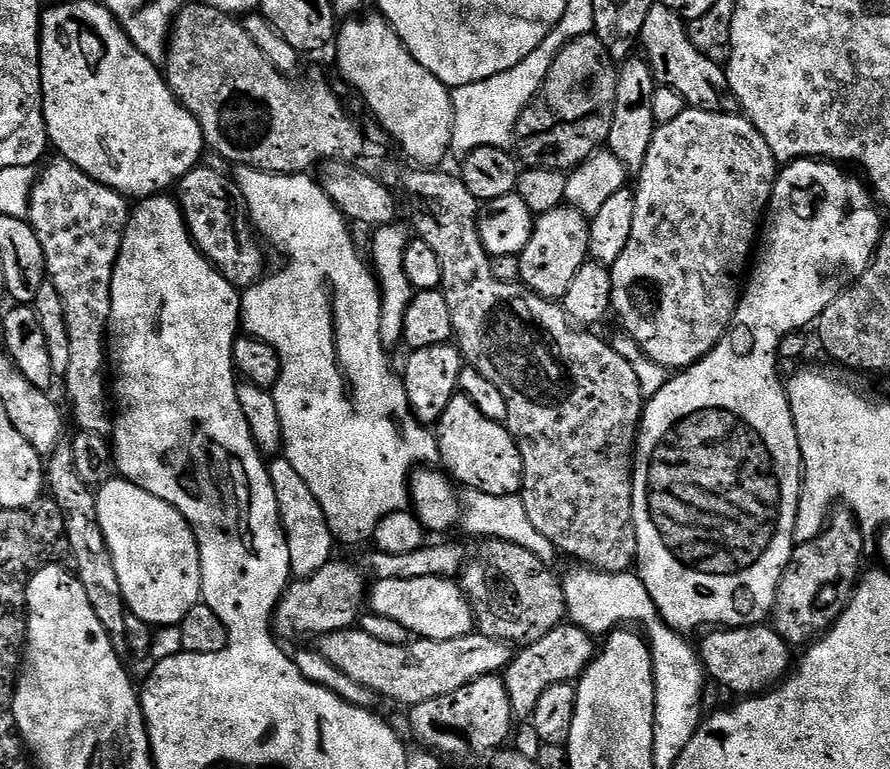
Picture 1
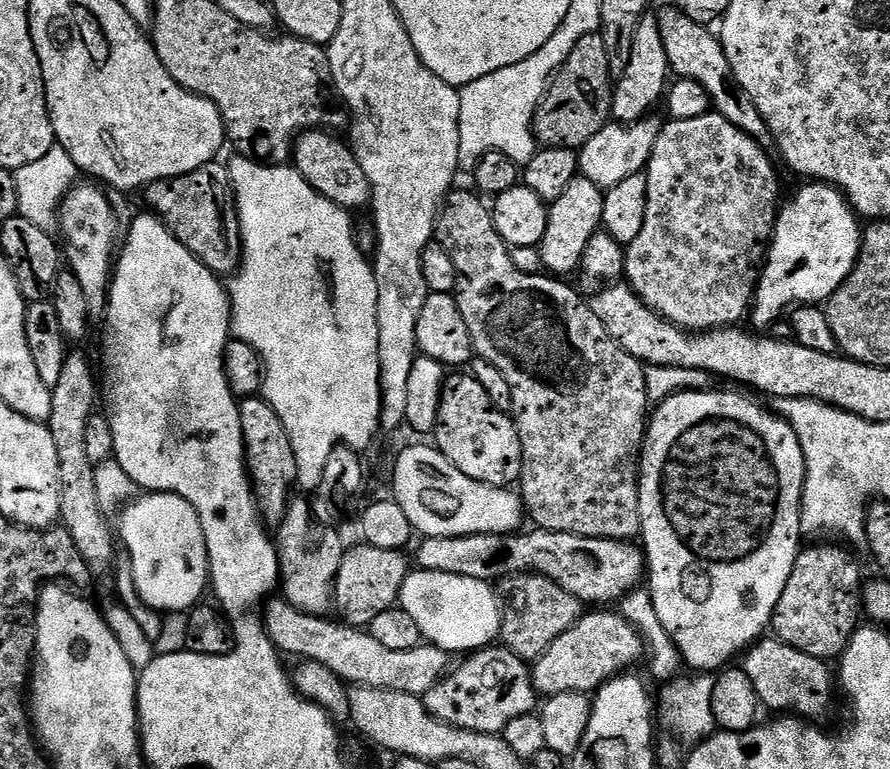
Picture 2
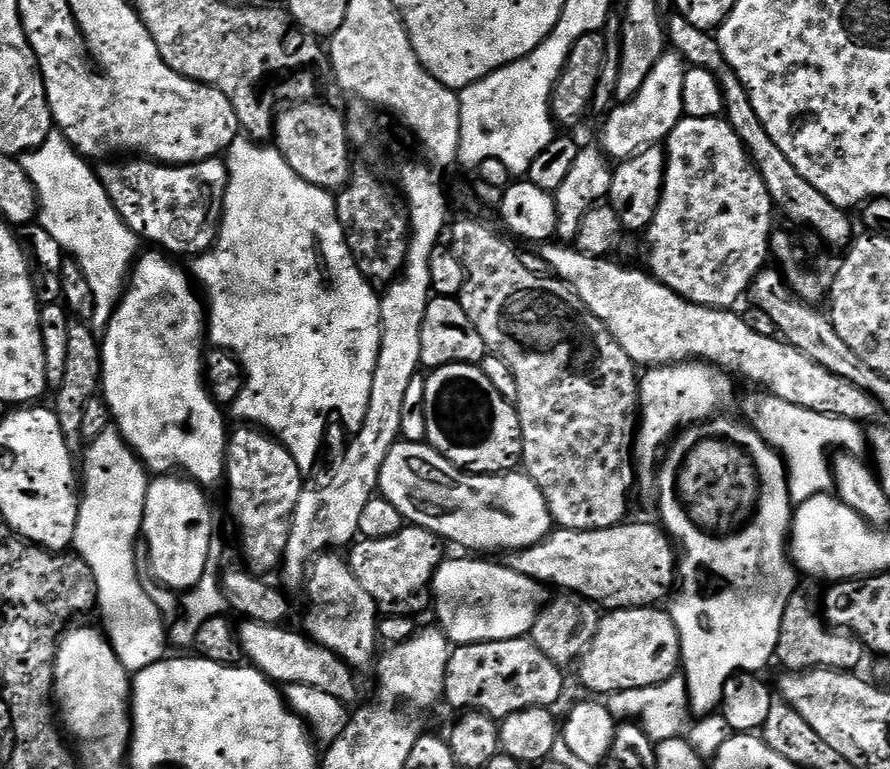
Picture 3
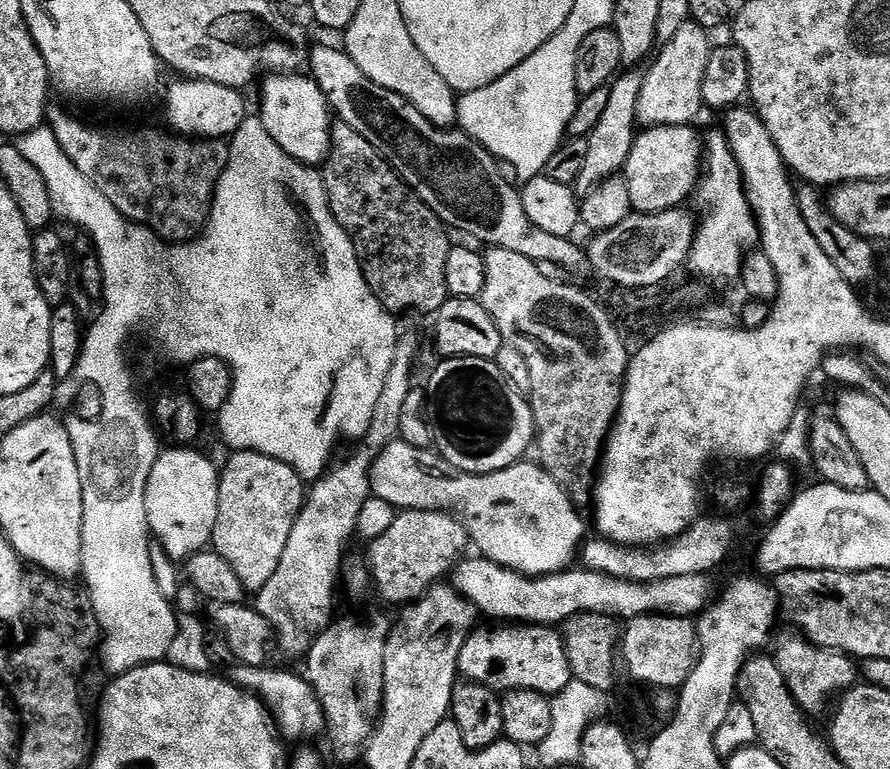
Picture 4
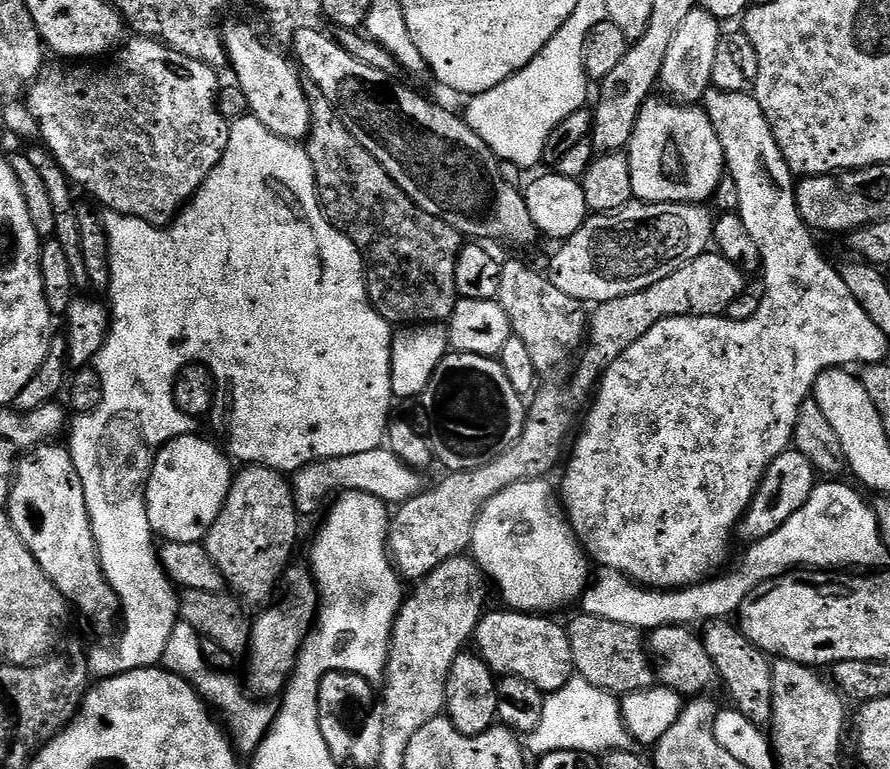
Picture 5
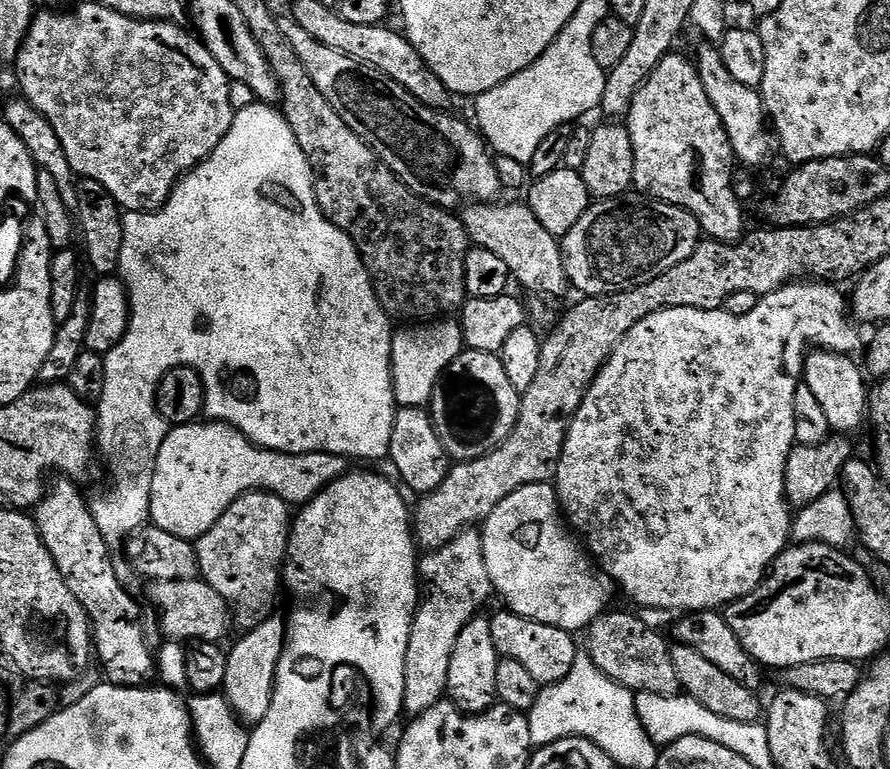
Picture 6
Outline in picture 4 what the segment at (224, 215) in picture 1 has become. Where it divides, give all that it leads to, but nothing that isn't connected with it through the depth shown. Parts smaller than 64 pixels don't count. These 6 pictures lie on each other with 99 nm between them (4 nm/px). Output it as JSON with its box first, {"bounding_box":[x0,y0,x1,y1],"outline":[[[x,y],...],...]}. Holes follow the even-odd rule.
{"bounding_box":[46,106,230,244],"outline":[[[56,106],[49,107],[46,124],[58,140],[58,146],[62,146],[66,158],[70,158],[70,162],[74,162],[74,166],[82,170],[82,174],[86,174],[86,178],[90,178],[90,182],[94,182],[94,186],[102,190],[112,205],[133,224],[143,224],[170,244],[186,244],[204,231],[208,215],[212,212],[216,183],[228,165],[230,148],[224,140],[185,138],[167,131],[159,132],[156,128],[148,128],[145,132],[103,132],[100,128],[91,128],[75,120],[70,113]]]}

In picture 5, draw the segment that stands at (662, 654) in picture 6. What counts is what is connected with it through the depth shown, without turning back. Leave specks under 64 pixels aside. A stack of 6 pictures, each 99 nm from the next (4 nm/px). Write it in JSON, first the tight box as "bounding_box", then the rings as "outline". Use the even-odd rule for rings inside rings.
{"bounding_box":[566,614,658,698],"outline":[[[576,614],[572,621],[567,621],[566,627],[575,675],[581,676],[586,682],[620,698],[657,683],[658,677],[648,651],[646,636],[639,628],[583,614]]]}

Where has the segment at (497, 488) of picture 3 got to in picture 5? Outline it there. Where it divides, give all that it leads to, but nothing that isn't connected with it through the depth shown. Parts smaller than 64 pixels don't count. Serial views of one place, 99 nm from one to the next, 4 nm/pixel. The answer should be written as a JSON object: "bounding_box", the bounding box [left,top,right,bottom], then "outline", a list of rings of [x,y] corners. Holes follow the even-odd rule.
{"bounding_box":[290,446,590,614],"outline":[[[386,446],[366,450],[366,454],[346,454],[342,458],[315,460],[291,473],[290,483],[296,499],[296,511],[301,517],[312,516],[320,507],[325,507],[324,499],[346,492],[365,492],[383,500],[389,506],[399,506],[422,491],[421,473],[411,468],[402,458],[398,458]],[[547,479],[523,480],[502,490],[490,498],[472,527],[471,559],[500,587],[505,605],[518,612],[552,614],[563,604],[575,605],[590,579],[586,553],[548,483]]]}

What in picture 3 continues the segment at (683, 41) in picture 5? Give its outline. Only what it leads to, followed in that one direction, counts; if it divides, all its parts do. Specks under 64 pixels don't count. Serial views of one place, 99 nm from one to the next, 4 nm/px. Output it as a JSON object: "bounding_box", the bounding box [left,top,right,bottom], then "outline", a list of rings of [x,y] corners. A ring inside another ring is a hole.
{"bounding_box":[602,50,688,162],"outline":[[[665,50],[662,58],[654,62],[654,70],[642,82],[642,90],[635,98],[615,105],[604,117],[604,141],[602,147],[613,161],[623,162],[647,148],[663,145],[669,134],[685,117],[682,100],[682,84],[686,82],[688,68],[679,52]]]}

